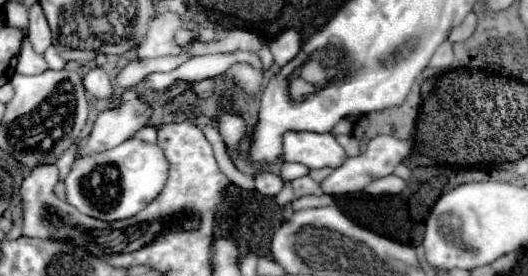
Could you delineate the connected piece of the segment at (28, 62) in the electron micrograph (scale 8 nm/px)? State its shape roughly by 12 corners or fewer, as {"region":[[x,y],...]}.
{"region":[[30,41],[22,43],[16,71],[38,75],[48,69],[42,55],[36,55]]}

